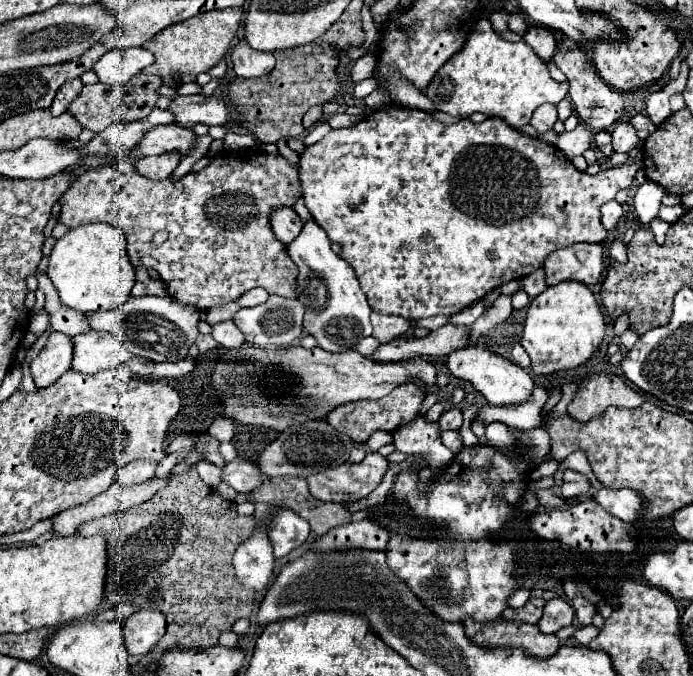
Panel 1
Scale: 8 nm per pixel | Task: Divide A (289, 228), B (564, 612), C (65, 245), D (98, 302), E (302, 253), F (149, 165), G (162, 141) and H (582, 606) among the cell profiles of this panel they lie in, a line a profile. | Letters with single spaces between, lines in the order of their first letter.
A
B
C D
E
F
G
H

